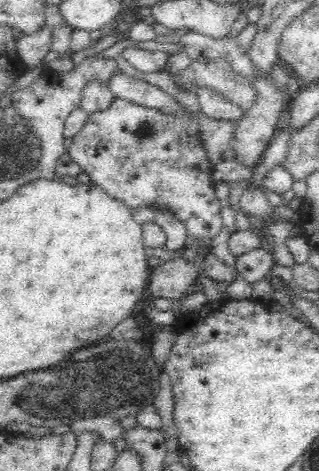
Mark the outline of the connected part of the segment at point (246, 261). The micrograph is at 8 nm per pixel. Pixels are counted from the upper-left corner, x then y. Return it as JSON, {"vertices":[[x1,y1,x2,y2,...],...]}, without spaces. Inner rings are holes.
{"vertices":[[265,245,260,248,254,248,250,252,236,257,235,267,238,269,240,278,244,278,247,284,260,282,264,276,271,272,275,258,268,253]]}

